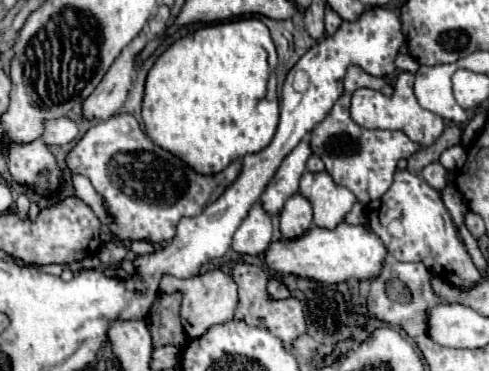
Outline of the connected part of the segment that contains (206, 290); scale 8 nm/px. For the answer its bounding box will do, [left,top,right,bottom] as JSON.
[160,269,238,337]

